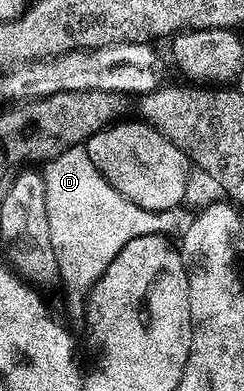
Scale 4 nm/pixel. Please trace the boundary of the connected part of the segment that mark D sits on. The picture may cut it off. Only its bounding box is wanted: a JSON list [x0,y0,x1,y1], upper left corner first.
[43,145,194,319]

